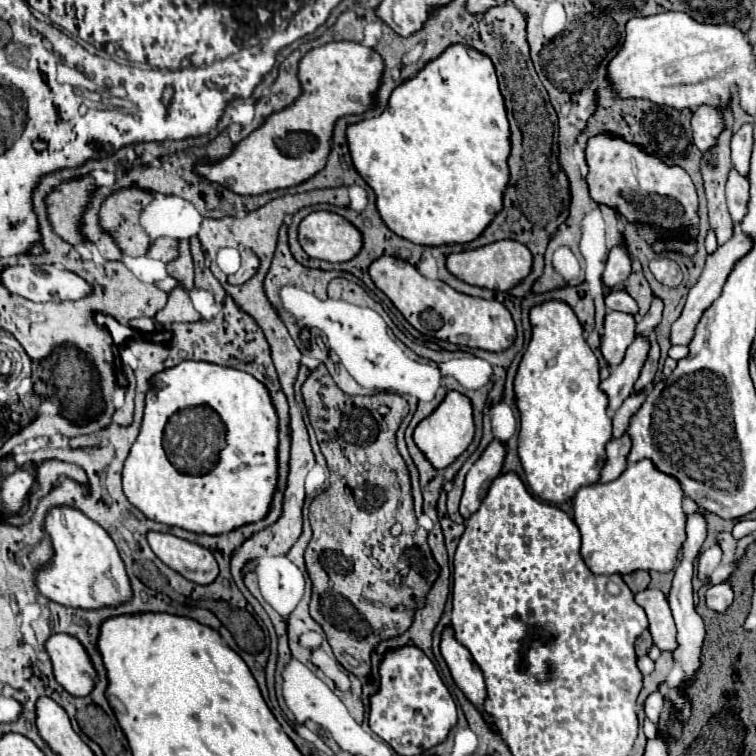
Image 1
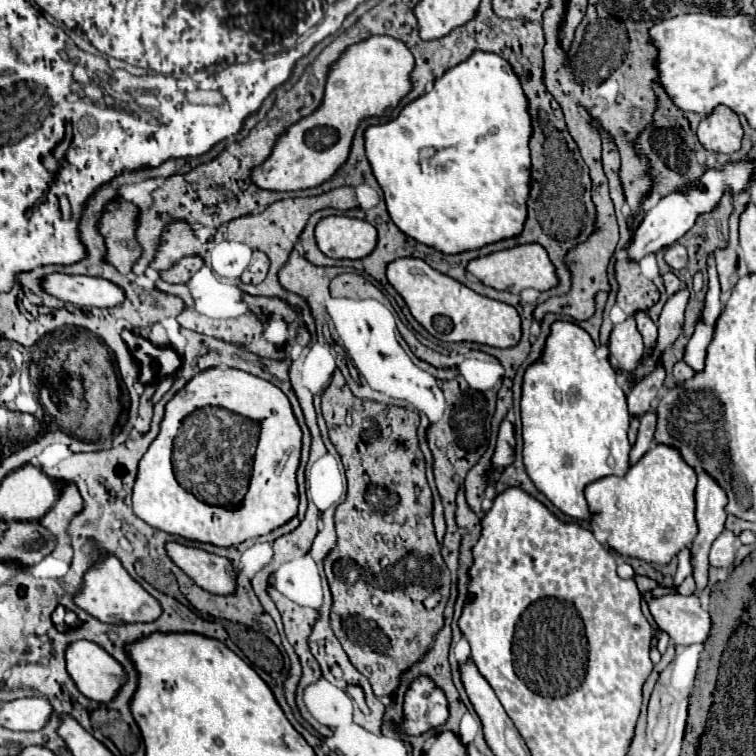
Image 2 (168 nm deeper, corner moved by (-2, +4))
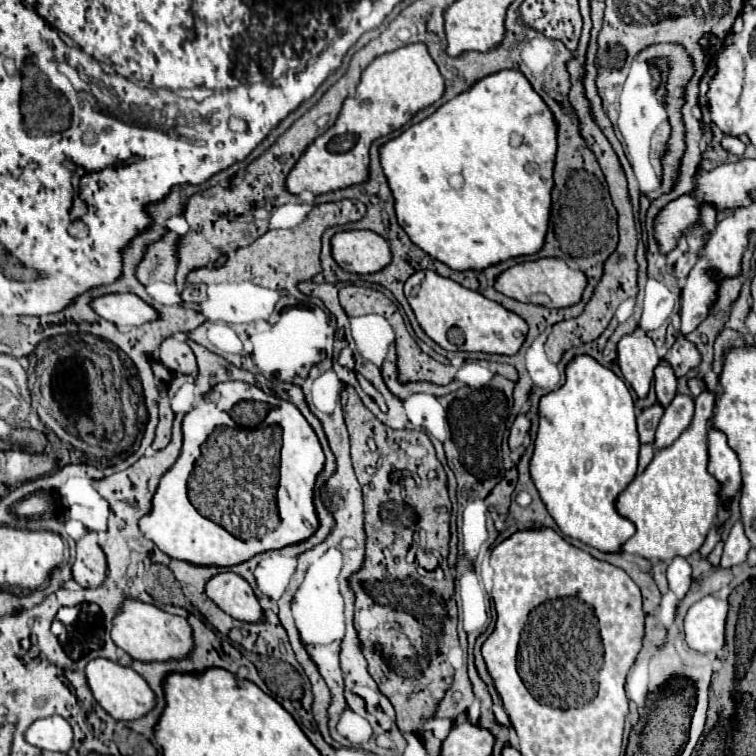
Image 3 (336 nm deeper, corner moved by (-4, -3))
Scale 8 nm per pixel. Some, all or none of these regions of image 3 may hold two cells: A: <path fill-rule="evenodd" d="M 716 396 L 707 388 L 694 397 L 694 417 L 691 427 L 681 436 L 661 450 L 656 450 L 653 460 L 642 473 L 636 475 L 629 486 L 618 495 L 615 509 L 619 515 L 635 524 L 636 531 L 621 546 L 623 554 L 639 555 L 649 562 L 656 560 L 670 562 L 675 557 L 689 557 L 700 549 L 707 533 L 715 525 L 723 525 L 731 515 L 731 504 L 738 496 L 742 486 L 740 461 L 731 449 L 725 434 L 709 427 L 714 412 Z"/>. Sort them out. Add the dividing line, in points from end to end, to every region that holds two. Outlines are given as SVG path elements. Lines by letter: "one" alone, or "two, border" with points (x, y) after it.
A: two, border (709, 427), (705, 438), (706, 470), (717, 483), (718, 497), (714, 524)

